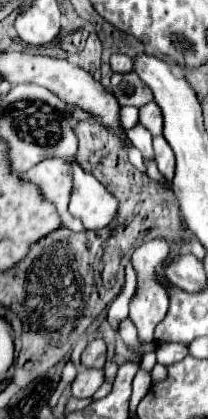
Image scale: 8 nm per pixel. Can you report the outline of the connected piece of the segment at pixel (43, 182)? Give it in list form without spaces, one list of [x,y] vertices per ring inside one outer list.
[[[46,158],[24,174],[26,180],[36,182],[42,194],[56,204],[62,222],[74,232],[86,232],[82,222],[68,212],[70,192],[72,192],[72,162],[74,158]]]

